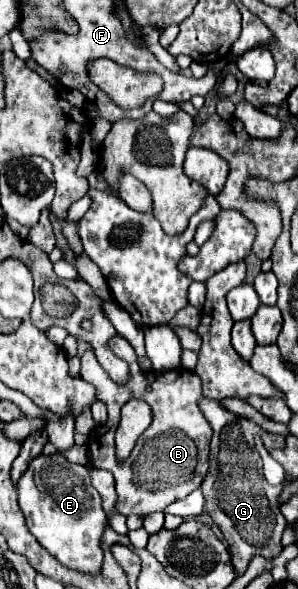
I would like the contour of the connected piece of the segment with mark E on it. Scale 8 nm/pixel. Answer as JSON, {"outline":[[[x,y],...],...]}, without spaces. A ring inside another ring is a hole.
{"outline":[[[39,454],[29,462],[25,474],[21,474],[17,492],[29,532],[51,556],[79,572],[97,572],[101,568],[103,552],[99,542],[107,516],[85,466],[69,464],[63,454]]]}

